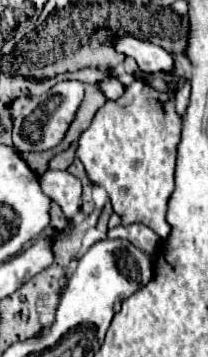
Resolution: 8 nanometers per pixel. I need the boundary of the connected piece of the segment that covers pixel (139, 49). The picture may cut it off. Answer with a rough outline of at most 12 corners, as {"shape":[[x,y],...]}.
{"shape":[[117,38],[115,48],[143,72],[171,72],[175,62],[161,46]]}

